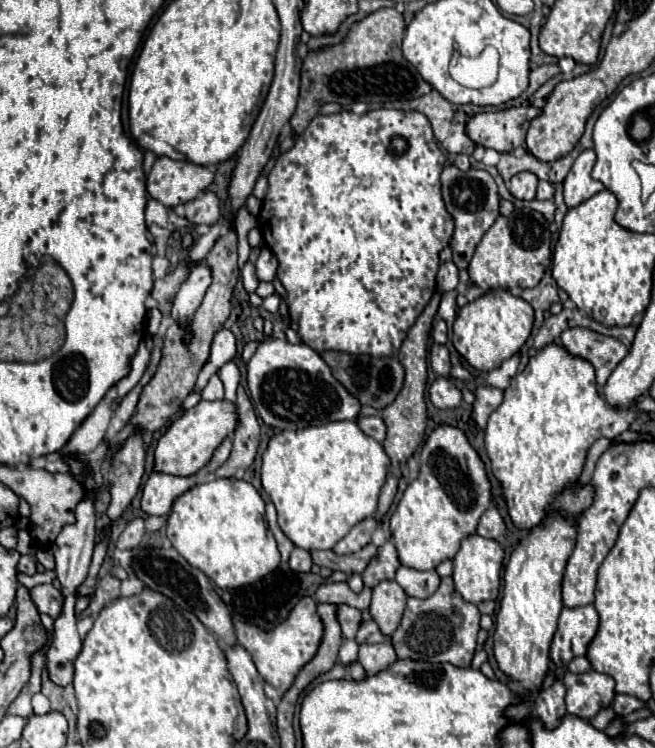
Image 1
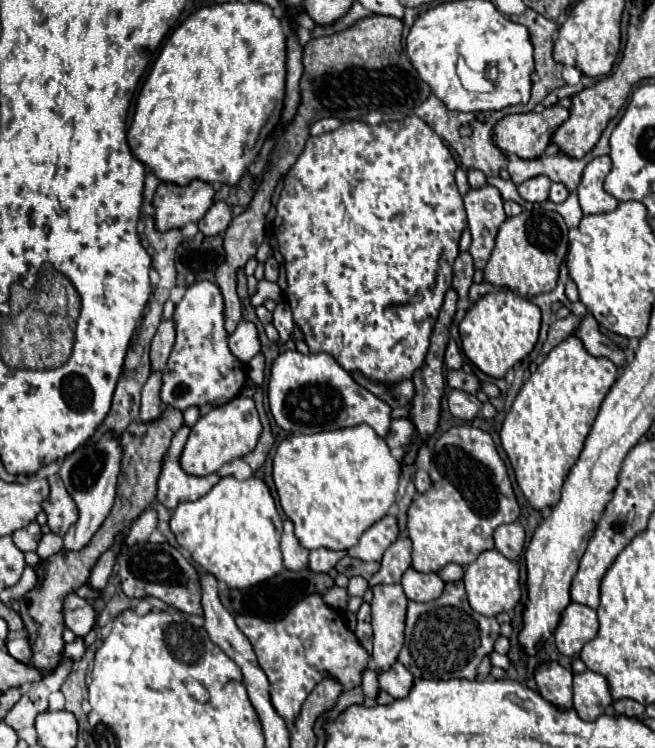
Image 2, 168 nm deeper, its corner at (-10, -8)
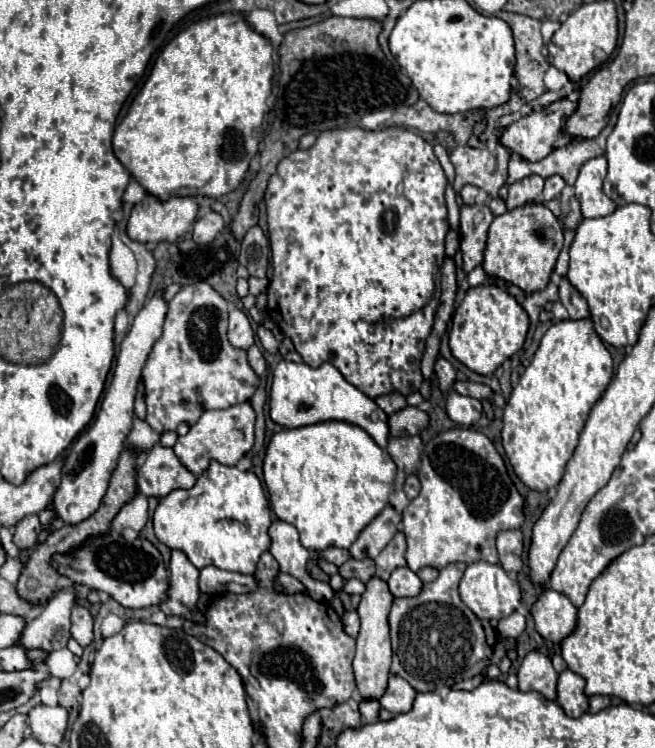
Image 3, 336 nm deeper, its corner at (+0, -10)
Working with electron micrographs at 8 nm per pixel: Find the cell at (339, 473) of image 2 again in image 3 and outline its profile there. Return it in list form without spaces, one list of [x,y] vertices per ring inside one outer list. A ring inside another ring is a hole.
[[[322,422],[322,424],[312,424],[312,426],[304,426],[304,428],[296,428],[296,430],[282,430],[278,434],[272,436],[268,448],[266,448],[266,458],[264,458],[264,482],[266,482],[266,488],[270,492],[270,504],[272,504],[272,510],[274,514],[296,526],[296,530],[300,532],[300,542],[304,548],[310,548],[310,550],[324,550],[328,546],[338,546],[338,548],[350,548],[350,544],[358,538],[358,534],[362,532],[362,528],[374,520],[382,510],[384,506],[388,504],[388,496],[394,492],[394,476],[396,476],[396,464],[392,462],[390,454],[386,450],[382,450],[374,438],[364,432],[362,428],[354,426],[354,424],[348,424],[348,422]]]

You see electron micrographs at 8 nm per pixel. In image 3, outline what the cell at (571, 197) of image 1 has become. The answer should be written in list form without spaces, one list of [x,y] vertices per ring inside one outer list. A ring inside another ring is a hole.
[[[596,156],[584,162],[580,168],[574,190],[576,190],[576,200],[580,202],[584,218],[600,218],[616,210],[616,204],[602,192],[604,176],[606,176],[604,156]]]

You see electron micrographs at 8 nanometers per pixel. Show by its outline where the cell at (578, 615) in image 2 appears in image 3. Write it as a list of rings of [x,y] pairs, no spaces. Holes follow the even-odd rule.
[[[546,588],[532,608],[538,634],[552,644],[560,644],[578,628],[578,608],[562,594]]]

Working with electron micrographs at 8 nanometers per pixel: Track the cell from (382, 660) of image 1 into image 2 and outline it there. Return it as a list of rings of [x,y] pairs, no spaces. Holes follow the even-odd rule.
[[[396,662],[384,674],[378,674],[378,680],[380,680],[380,688],[396,700],[406,698],[412,684],[414,684],[414,676],[400,662]]]

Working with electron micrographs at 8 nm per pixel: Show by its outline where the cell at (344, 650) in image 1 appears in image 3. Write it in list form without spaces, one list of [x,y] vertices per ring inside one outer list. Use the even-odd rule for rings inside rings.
[[[362,700],[360,702],[360,712],[366,718],[366,722],[376,722],[378,720],[378,710],[380,710],[378,700]]]

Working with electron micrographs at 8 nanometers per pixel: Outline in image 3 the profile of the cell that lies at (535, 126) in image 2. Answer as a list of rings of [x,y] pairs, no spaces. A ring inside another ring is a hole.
[[[558,100],[558,102],[552,102],[550,106],[546,108],[536,108],[532,110],[530,114],[522,116],[520,120],[512,122],[510,126],[506,126],[500,134],[500,144],[504,148],[508,148],[510,152],[522,156],[524,160],[530,160],[530,162],[536,162],[536,160],[542,160],[544,156],[548,156],[552,152],[552,144],[556,138],[562,136],[562,126],[566,122],[566,118],[576,110],[576,102],[570,102],[570,100]]]

